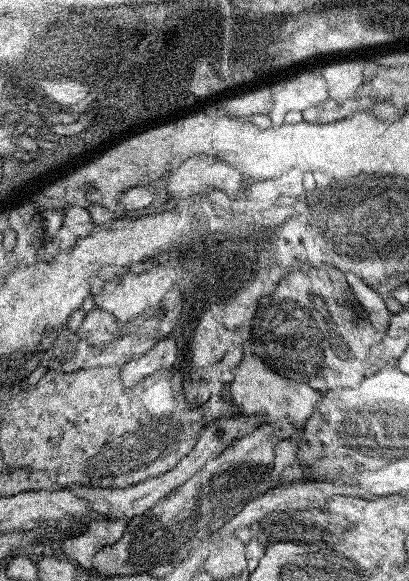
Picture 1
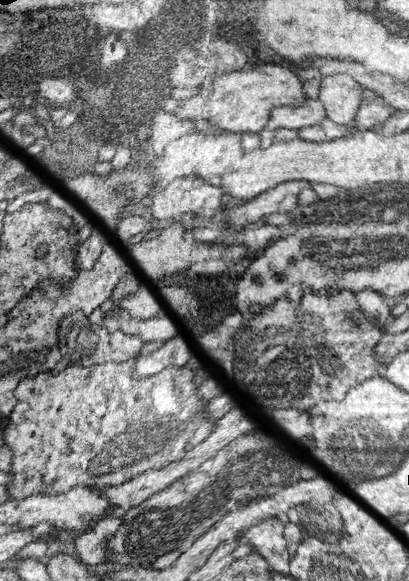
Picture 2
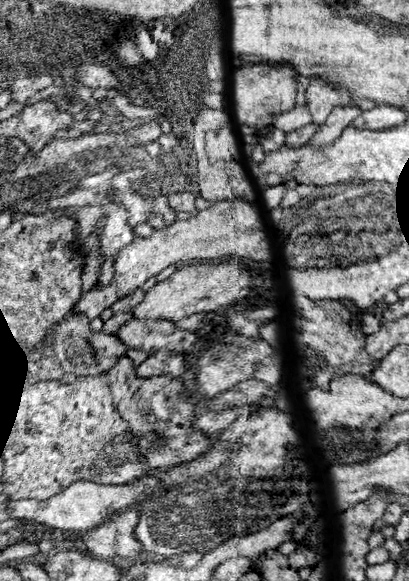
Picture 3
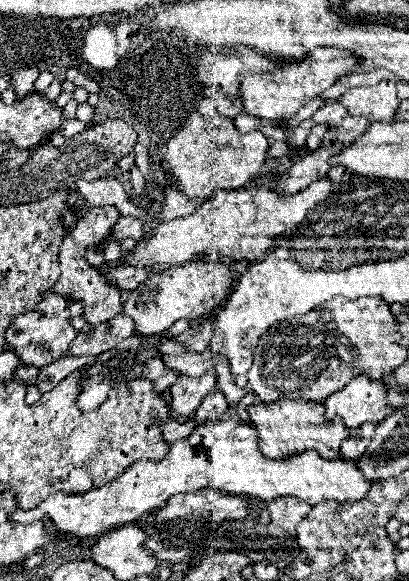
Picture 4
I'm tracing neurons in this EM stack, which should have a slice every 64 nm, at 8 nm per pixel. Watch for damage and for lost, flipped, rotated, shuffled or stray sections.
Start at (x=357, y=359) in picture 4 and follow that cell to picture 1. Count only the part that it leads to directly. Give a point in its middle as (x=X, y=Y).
(x=318, y=334)

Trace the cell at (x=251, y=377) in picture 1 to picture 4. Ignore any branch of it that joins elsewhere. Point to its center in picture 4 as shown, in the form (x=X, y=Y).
(x=284, y=428)

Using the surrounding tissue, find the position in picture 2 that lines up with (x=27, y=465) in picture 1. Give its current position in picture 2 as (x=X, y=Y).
(x=41, y=464)

